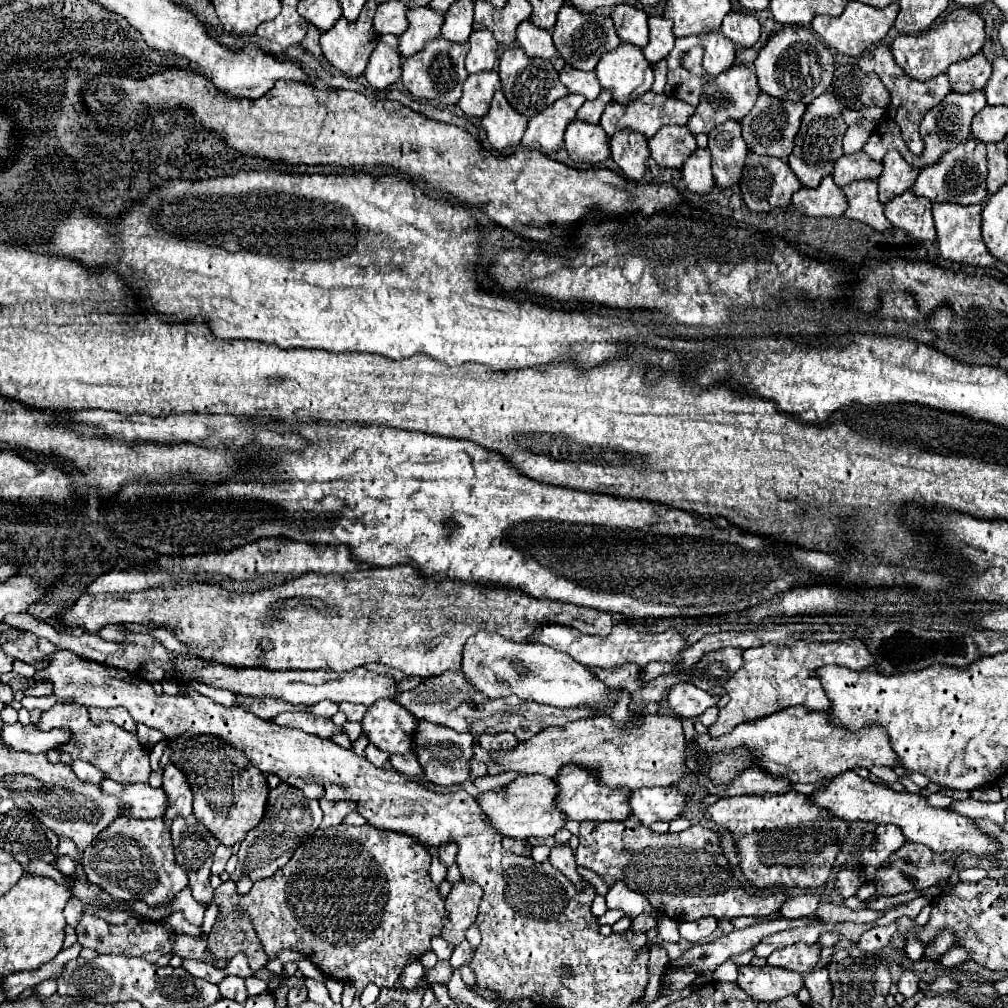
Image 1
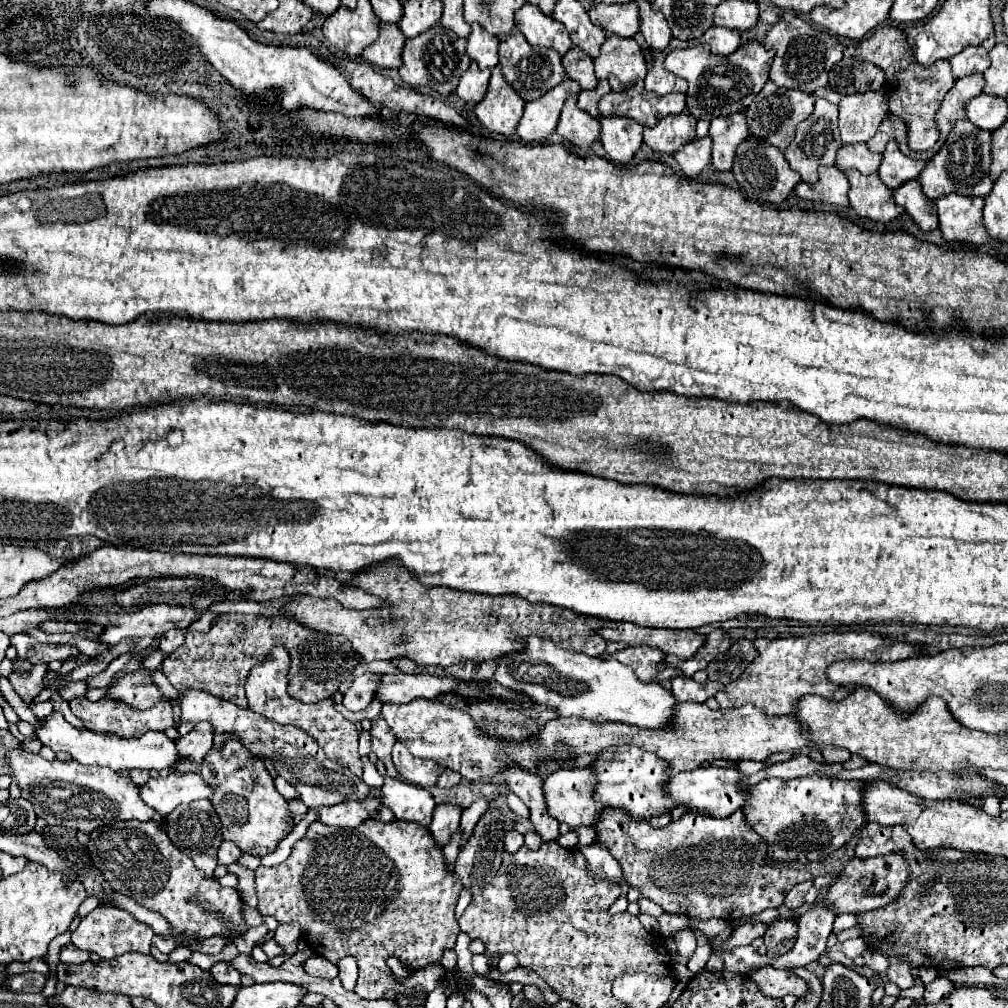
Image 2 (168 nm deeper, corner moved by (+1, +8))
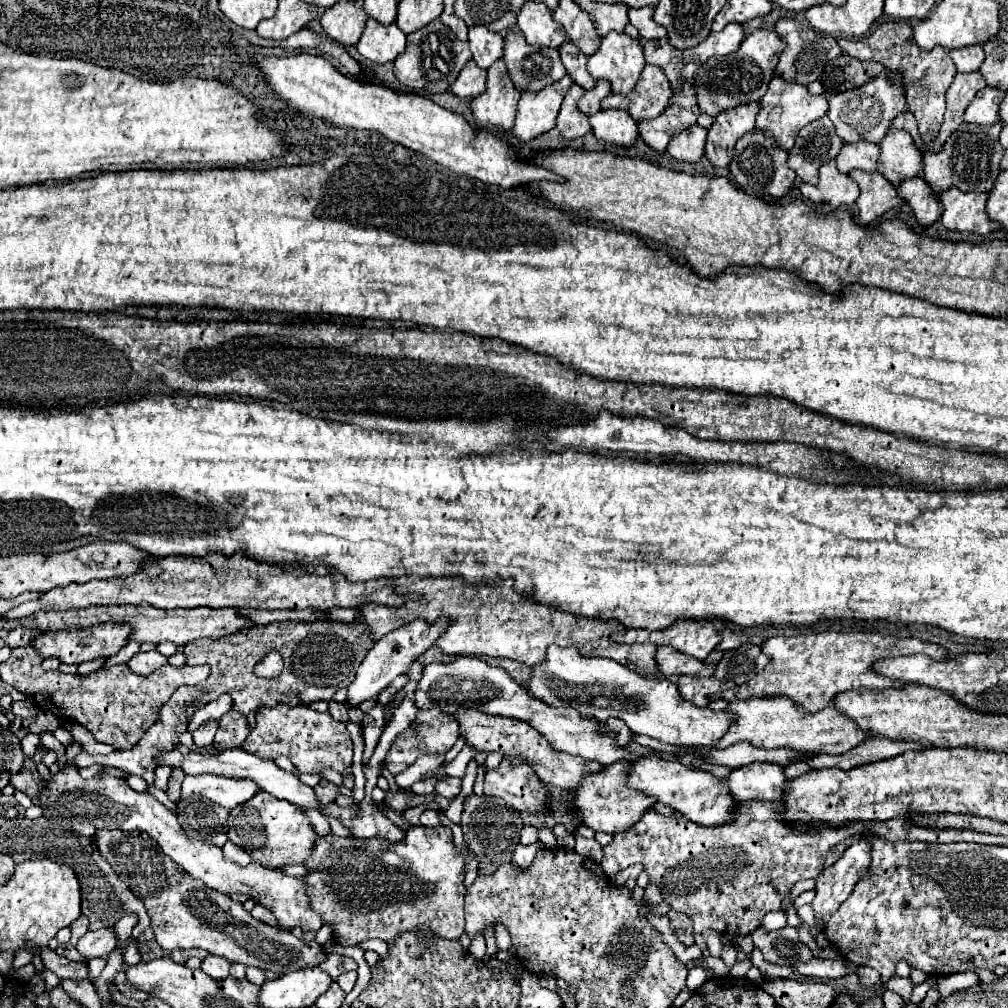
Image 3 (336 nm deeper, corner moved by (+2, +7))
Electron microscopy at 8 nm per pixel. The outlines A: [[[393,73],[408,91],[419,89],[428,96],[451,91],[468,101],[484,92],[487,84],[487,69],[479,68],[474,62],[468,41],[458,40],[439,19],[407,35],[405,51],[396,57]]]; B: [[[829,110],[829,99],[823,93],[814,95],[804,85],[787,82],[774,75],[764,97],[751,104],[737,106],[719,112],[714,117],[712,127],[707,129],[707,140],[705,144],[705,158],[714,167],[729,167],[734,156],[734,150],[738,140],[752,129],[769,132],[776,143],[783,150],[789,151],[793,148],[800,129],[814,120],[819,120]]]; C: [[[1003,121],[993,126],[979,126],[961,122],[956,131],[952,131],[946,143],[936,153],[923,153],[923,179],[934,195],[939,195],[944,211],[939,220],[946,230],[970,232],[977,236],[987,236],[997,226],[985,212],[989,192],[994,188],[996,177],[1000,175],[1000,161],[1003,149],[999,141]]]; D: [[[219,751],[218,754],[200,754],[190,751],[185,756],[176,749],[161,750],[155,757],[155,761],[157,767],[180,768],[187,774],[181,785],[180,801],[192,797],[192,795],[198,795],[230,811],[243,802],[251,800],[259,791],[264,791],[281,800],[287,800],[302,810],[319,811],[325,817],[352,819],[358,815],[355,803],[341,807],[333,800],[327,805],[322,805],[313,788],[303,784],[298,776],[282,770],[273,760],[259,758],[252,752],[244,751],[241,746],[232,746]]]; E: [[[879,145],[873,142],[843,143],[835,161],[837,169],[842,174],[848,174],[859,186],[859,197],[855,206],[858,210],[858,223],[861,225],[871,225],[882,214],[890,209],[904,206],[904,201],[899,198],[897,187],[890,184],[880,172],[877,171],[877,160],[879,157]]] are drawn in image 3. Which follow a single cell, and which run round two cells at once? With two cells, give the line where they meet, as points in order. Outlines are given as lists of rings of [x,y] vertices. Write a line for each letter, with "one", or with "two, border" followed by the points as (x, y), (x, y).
A: two, border (472, 60), (470, 59), (460, 69), (456, 79), (449, 86), (449, 90)
B: two, border (759, 101), (758, 109), (754, 116), (755, 128)
C: two, border (988, 193), (986, 191), (964, 191), (957, 187), (951, 187), (939, 195)
D: two, border (187, 775), (209, 772), (212, 774), (238, 776), (251, 780), (259, 790)
E: two, border (876, 171), (864, 171), (855, 168), (847, 173)

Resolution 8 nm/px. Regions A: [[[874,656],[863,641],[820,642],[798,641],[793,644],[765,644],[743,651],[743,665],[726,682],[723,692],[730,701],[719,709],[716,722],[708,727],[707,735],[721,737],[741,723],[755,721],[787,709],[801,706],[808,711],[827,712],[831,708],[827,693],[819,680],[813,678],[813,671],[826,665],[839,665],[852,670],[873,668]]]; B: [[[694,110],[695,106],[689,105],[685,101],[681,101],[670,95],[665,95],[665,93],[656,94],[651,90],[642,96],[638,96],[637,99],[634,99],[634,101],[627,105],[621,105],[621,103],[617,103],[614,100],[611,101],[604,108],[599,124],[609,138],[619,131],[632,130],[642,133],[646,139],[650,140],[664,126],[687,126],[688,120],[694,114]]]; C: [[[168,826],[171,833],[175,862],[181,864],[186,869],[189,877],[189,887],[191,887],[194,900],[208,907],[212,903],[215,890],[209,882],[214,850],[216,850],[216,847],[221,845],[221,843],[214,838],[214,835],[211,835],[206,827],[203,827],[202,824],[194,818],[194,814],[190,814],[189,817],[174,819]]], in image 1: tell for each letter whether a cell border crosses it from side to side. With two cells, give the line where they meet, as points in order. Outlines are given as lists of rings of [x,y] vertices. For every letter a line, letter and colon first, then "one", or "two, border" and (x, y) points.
A: one
B: one
C: one

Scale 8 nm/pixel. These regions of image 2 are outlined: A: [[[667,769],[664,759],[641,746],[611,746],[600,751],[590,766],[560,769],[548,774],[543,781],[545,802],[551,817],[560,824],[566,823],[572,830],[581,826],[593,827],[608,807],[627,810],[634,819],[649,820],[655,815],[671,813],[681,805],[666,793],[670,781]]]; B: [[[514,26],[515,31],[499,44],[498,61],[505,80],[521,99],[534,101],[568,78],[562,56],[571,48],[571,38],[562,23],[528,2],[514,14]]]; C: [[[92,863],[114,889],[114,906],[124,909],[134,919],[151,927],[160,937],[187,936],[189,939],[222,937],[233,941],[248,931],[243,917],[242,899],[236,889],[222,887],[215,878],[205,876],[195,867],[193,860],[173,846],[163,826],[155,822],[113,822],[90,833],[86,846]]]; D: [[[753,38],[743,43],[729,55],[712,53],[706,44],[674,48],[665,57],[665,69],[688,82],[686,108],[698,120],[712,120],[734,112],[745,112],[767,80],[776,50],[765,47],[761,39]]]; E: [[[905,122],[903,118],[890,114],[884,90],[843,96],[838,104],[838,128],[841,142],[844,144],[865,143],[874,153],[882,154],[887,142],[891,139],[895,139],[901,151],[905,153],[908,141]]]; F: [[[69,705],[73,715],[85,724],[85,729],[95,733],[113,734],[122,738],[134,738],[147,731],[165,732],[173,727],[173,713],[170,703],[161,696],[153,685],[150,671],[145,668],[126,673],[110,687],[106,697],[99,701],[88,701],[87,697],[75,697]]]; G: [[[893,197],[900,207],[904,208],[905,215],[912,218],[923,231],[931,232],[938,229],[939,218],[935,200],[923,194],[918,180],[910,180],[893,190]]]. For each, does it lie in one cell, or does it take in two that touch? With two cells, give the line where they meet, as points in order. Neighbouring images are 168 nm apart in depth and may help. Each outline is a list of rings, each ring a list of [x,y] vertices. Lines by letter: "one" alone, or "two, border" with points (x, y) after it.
A: two, border (590, 765), (597, 780), (593, 796), (608, 806)
B: two, border (515, 31), (519, 31), (532, 45), (551, 47), (561, 56)
C: two, border (114, 892), (118, 891), (146, 908), (159, 913), (168, 923), (170, 932), (174, 936)
D: one
E: two, border (889, 114), (881, 121), (867, 143)
F: two, border (106, 697), (122, 700), (139, 710), (143, 710), (157, 701), (166, 701)
G: one

